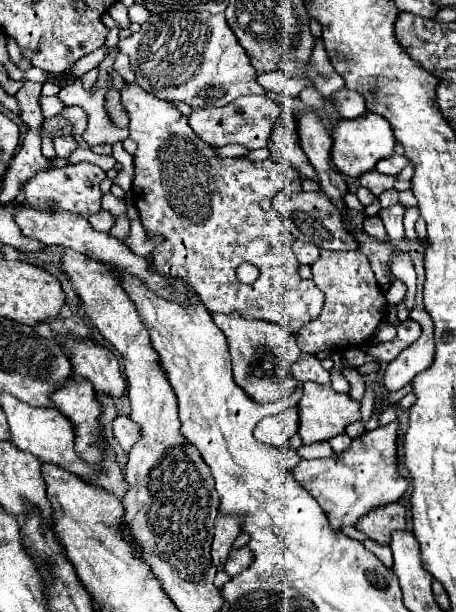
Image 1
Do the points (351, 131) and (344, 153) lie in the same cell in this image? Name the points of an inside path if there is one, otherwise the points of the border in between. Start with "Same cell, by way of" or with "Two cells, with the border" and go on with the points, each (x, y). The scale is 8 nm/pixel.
Same cell, by way of (349, 149)

